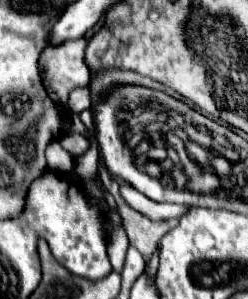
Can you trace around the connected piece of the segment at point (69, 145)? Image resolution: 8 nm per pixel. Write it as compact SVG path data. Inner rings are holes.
M77 133L64 134L59 138L59 144L61 144L67 152L71 152L73 156L79 156L81 152L86 152L87 148L89 148L88 140Z

